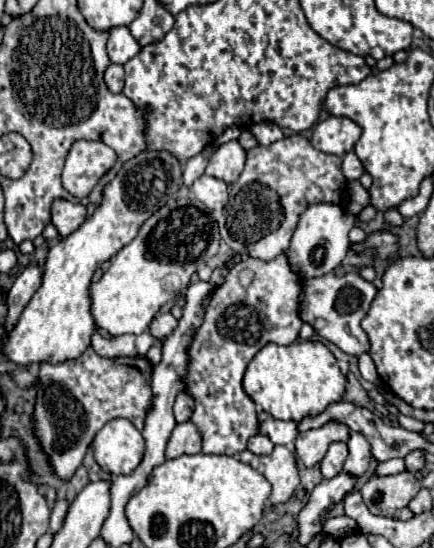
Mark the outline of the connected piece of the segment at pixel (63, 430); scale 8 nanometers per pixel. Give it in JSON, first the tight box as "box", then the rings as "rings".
{"box":[35,348,151,480],"rings":[[[87,348],[83,356],[63,362],[63,364],[41,364],[39,384],[37,384],[37,404],[35,404],[35,420],[37,434],[41,438],[43,450],[49,454],[51,466],[55,474],[63,480],[71,478],[71,474],[81,466],[83,456],[95,436],[109,420],[123,416],[133,422],[139,430],[143,430],[145,414],[151,406],[151,364],[145,358],[101,358],[93,348]]]}

